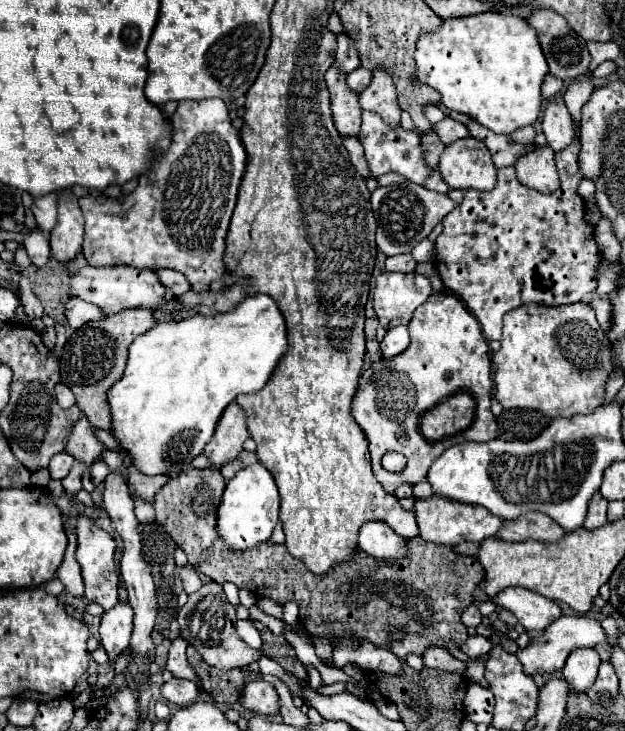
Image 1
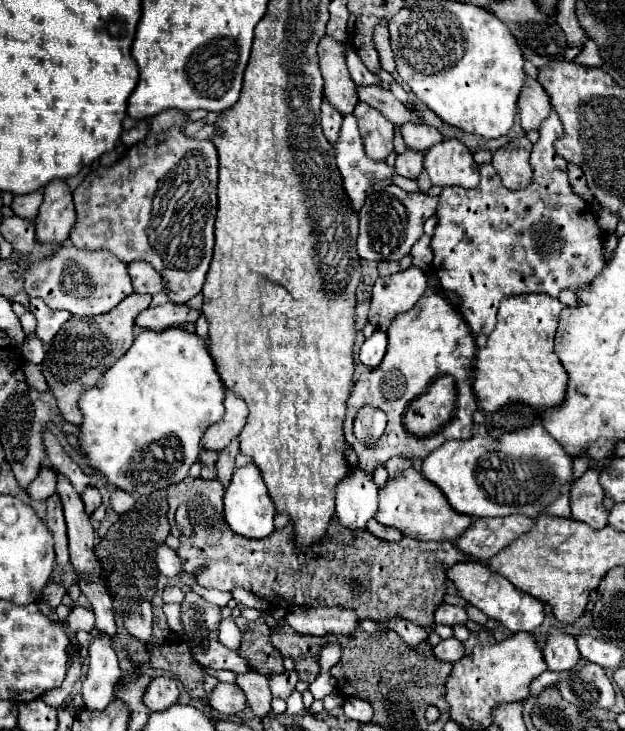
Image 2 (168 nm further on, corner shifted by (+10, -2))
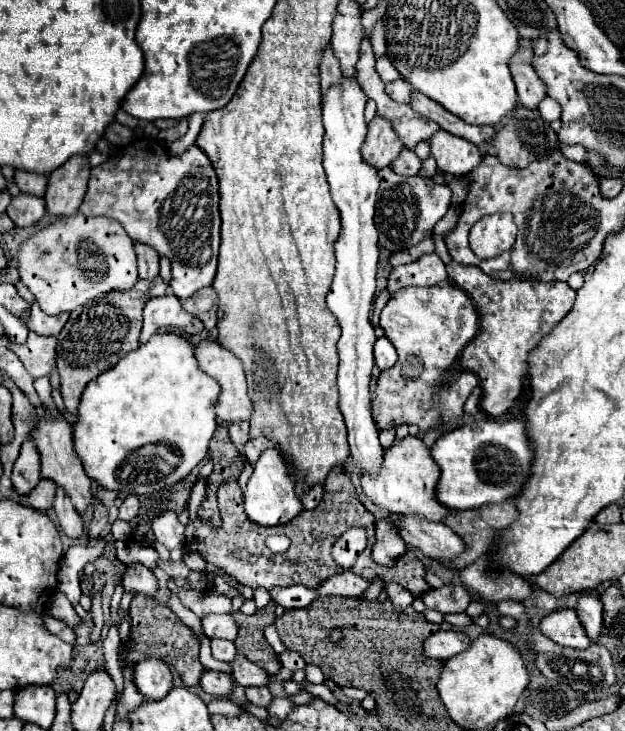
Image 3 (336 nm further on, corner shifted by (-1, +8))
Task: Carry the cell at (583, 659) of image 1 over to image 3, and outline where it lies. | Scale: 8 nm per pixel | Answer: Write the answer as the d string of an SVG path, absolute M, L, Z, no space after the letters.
M557 610L541 620L541 632L559 646L585 650L591 642L575 614L575 610Z

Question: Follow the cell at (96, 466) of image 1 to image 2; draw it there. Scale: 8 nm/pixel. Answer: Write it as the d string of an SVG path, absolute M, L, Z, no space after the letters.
M88 486L86 490L84 490L84 494L82 494L82 502L84 502L84 506L86 506L86 512L88 512L88 516L92 516L92 512L100 506L100 494L98 494L98 488L94 488L94 486Z

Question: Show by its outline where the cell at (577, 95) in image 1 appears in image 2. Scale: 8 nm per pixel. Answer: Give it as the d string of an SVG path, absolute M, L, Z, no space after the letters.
M552 110L550 116L540 124L540 140L534 144L532 184L520 190L508 190L500 184L492 164L480 166L480 184L472 190L460 186L442 188L438 202L438 226L432 236L434 250L434 268L444 286L460 296L460 312L474 334L492 332L496 324L496 315L504 296L546 292L558 298L562 288L580 288L588 284L606 264L604 260L604 232L598 226L592 210L584 200L574 194L568 184L566 162L554 150L554 140L562 136L562 124Z

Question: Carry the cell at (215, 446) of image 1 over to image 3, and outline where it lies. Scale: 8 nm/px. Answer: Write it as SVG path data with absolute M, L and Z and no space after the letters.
M203 340L197 344L197 360L201 370L205 370L211 378L215 378L221 386L221 394L219 394L219 402L217 402L217 418L221 424L231 424L231 422L239 422L239 420L249 420L253 414L253 402L249 398L249 390L245 384L245 372L241 362L227 350L223 350L217 342L209 342Z

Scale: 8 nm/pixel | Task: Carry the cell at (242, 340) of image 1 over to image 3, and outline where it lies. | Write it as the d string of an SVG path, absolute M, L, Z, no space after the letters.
M163 332L153 334L131 354L125 354L111 370L91 380L81 396L75 422L75 452L81 458L85 472L99 486L123 494L153 494L161 488L183 480L205 456L215 422L215 402L219 384L199 370L195 344L187 334Z

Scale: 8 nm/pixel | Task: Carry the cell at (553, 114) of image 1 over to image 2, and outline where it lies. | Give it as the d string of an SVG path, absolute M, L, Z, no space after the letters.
M532 76L524 78L524 86L518 98L518 116L524 132L538 130L540 122L550 114L552 104L544 88Z

